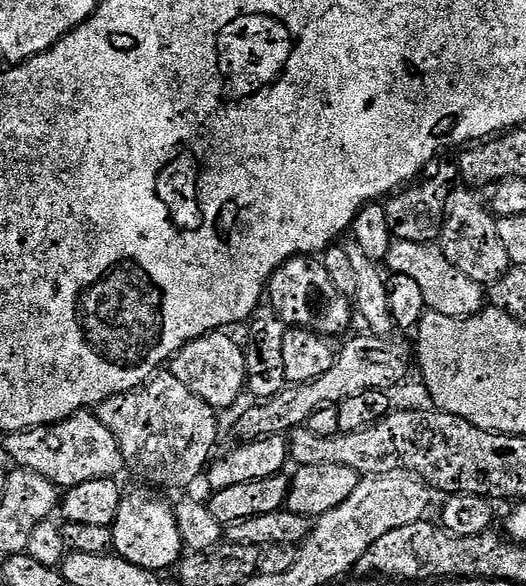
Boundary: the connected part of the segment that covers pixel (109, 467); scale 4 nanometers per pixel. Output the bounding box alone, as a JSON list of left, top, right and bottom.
[4,410,125,490]

